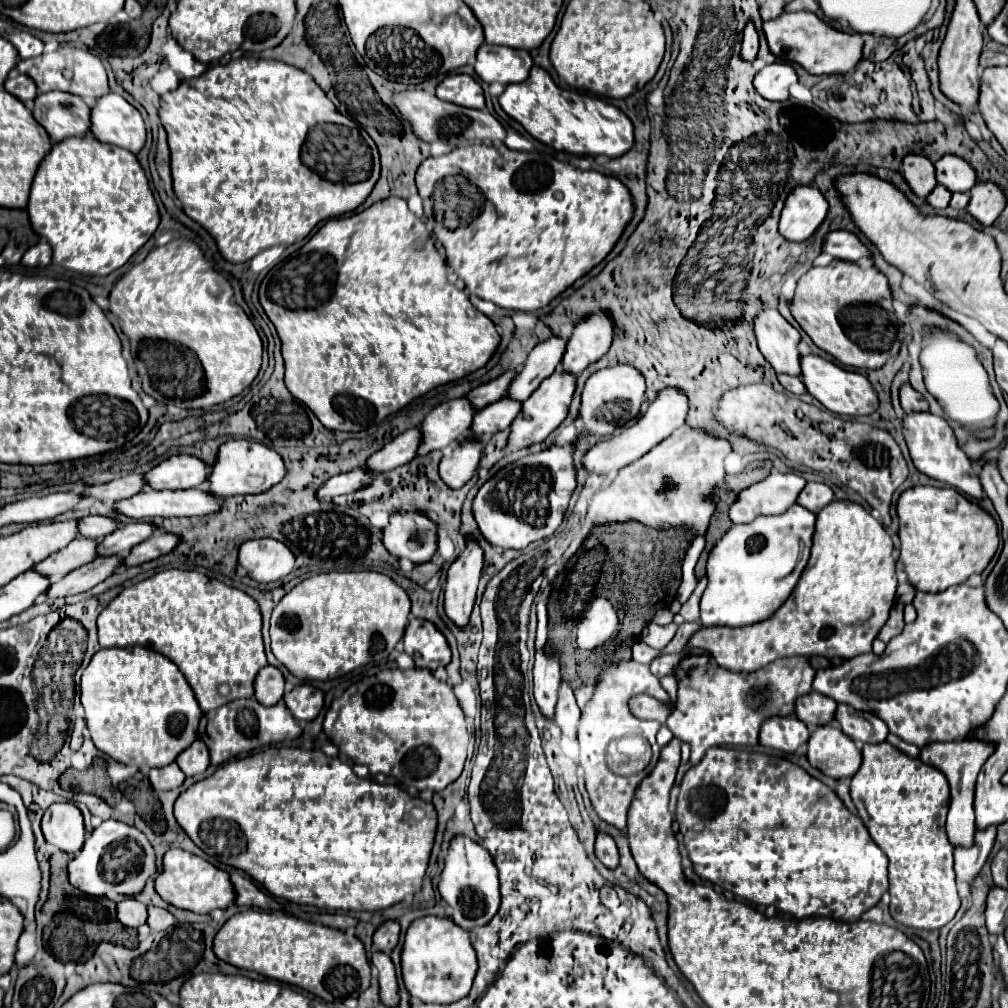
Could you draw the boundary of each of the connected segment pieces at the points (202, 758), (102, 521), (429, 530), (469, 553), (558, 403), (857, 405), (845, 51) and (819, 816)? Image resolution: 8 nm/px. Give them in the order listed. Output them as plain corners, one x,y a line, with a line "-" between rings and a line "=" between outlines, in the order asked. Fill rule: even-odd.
195,740
189,748
185,748
177,756
177,766
183,770
185,776
203,774
209,766
209,750
201,740
=
85,516
77,524
79,524
79,536
91,540
103,540
103,536
111,534
117,528
117,524
105,516
=
417,512
395,514
383,530
383,544
397,558
409,558
415,564
425,564
437,550
437,528
=
467,536
463,552
449,566
445,584
445,612
457,626
465,626
469,622
481,570
483,548
475,538
=
557,370
547,380
543,380
539,384
539,388
523,402
519,416
513,420
511,432
507,438
507,448
521,450
521,448
529,448
533,444
539,444
563,422
563,418
567,416
567,408
571,404
571,396
575,392
575,378
577,376
571,376
571,374
=
803,356
801,358
801,372
803,372
803,384
807,386
807,392
815,396
827,410
843,416
869,416
875,410
879,410
879,398
873,390
871,382
859,374
845,370
821,356
=
783,12
779,18
763,22
769,48
777,58
801,64
809,74
843,76
849,74
863,58
863,38
827,26
813,12
=
709,748
703,760
683,776
677,822
693,868
701,878
755,904
773,904
795,918
827,916
855,922
889,888
887,856
873,842
859,816
851,814
831,788
785,758
733,748

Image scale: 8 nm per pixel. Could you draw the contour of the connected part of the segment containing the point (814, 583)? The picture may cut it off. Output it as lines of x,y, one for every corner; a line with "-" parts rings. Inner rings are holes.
833,500
817,514
811,558
807,562
809,578
793,590
793,616
789,616
785,604
785,610
779,608
769,620
749,626
703,626
689,638
685,649
675,656
676,660
674,656
661,655
651,662
650,671
659,679
674,674
680,654
689,653
693,648
707,650
721,668
733,672
753,672
787,656
825,656
831,660
871,652
871,644
887,622
895,602
897,574
891,552
893,542
889,534
863,506
-
783,614
787,616
785,620
779,618

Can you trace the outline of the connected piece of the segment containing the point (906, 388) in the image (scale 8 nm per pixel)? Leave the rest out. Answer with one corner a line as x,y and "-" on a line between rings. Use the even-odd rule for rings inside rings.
903,384
901,386
901,392
899,392
899,398
901,398
901,408
909,414
909,412
927,412
929,410
929,404
927,400
915,392
909,384

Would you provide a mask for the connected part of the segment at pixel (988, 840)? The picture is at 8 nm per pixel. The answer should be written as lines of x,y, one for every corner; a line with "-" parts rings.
989,826
979,832
975,830
973,846
957,846
955,848
955,875
957,886
969,886
973,876
981,870
987,857
990,856
996,838
996,826

